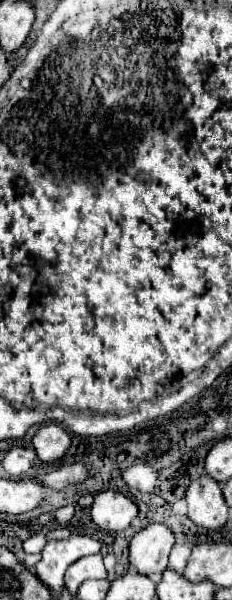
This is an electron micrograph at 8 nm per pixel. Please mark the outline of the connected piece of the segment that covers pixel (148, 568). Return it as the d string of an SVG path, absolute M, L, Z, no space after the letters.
M152 523L138 531L130 541L130 565L136 573L150 577L168 567L168 555L174 545L172 531L162 523Z

